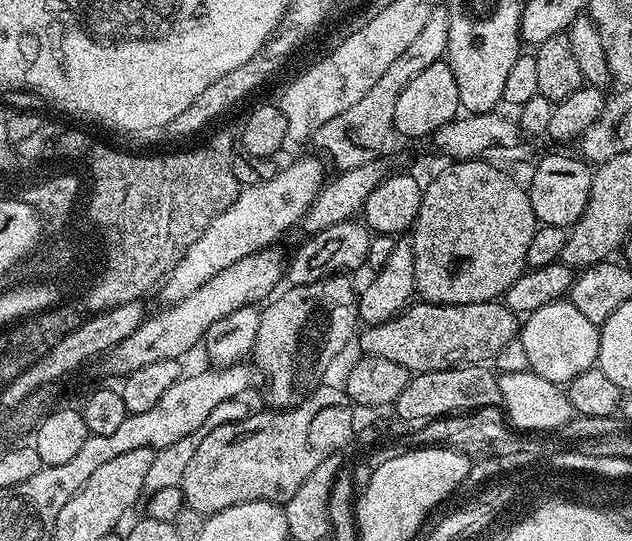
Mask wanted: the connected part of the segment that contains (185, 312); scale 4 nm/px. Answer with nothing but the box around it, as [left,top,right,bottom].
[105,247,284,375]

